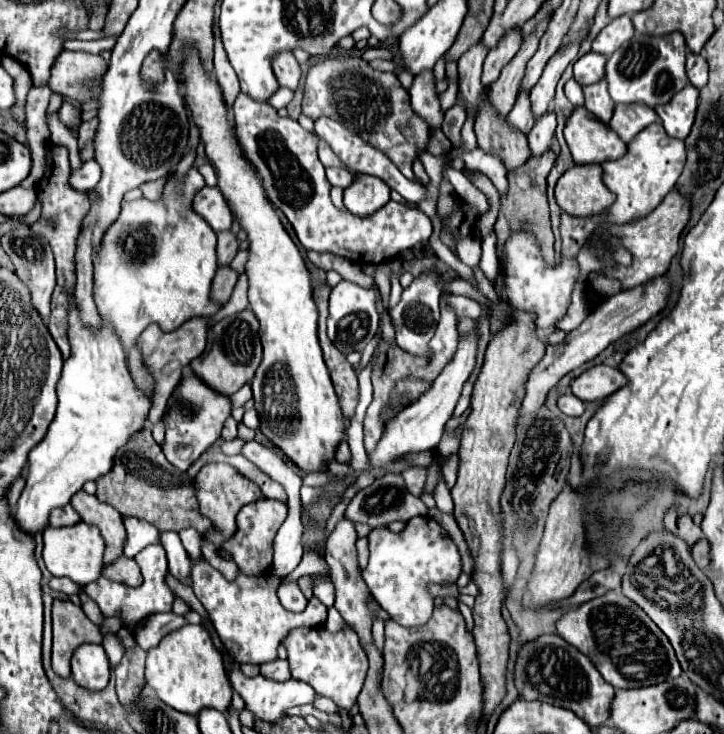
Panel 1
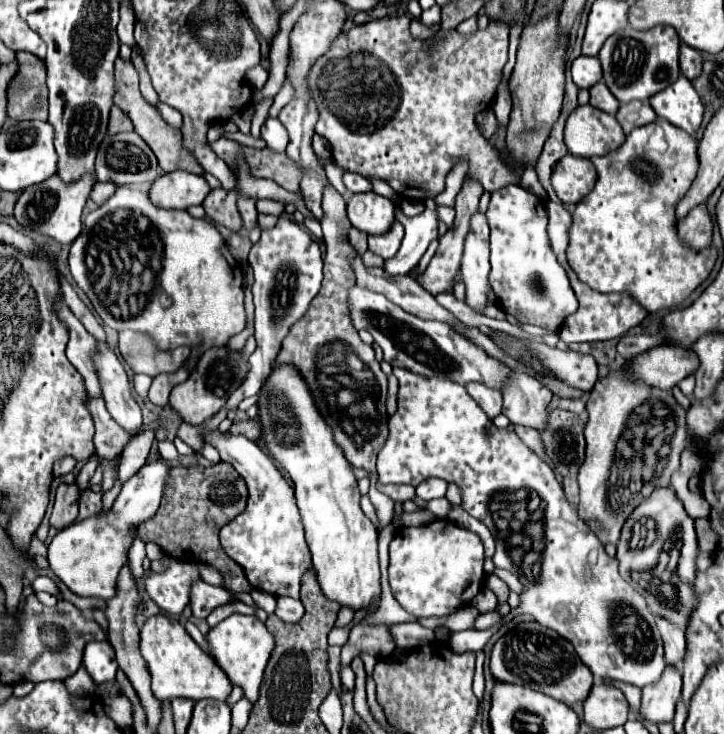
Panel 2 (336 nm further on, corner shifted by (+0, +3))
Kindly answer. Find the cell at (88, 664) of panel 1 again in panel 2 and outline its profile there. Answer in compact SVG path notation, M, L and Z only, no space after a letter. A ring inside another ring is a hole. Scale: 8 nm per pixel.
M107 640L105 642L89 642L85 646L83 666L87 668L87 672L89 672L89 676L93 678L95 684L115 680L117 660L115 660L113 646Z

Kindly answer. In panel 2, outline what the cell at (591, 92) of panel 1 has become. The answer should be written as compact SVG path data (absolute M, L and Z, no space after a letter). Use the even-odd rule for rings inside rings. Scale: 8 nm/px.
M597 82L589 92L591 92L591 102L589 102L591 106L595 106L595 108L607 112L607 114L615 114L619 110L619 102L609 92L605 82Z

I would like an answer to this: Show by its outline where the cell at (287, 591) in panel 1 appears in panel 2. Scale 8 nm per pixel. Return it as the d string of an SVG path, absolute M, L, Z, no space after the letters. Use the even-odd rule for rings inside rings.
M277 598L277 610L275 610L275 616L279 620L283 620L285 624L295 624L301 620L301 616L305 614L305 608L301 604L301 600L295 600L295 598Z

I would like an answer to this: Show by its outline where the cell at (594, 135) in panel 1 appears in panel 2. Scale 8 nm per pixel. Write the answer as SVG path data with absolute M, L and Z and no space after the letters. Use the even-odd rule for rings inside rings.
M577 106L565 124L565 144L573 156L605 156L625 142L615 116L593 106Z

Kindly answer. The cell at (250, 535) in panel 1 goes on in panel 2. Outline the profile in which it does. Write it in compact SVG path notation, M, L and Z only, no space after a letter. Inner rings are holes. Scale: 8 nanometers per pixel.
M203 430L205 440L213 440L221 460L231 464L247 482L249 498L243 514L225 524L219 532L221 546L243 570L253 588L273 596L299 598L301 576L311 568L311 552L305 542L301 516L295 504L293 488L277 470L269 454L243 436L225 436L219 430Z

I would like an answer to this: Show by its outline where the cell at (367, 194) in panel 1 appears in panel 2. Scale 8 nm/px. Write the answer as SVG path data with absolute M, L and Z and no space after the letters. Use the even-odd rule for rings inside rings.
M375 192L353 194L347 202L347 216L351 224L367 236L385 234L395 222L395 206Z

